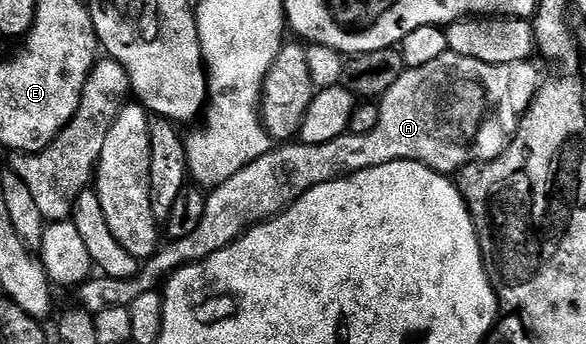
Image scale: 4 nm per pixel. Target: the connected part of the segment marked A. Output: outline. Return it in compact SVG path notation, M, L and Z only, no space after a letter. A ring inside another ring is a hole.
M445 53L434 61L429 61L422 68L403 70L402 76L381 96L376 107L376 122L368 133L363 135L344 134L332 141L324 141L324 145L308 145L301 141L295 142L295 147L290 145L275 146L267 155L252 161L248 166L242 167L240 173L236 173L228 181L224 181L209 192L206 199L206 208L202 211L202 219L197 220L196 226L190 232L187 239L171 242L170 247L163 246L145 260L139 274L133 279L107 279L94 277L81 284L82 303L87 307L87 312L97 313L108 307L129 308L141 295L153 292L154 282L165 280L174 274L179 267L185 267L188 263L197 263L206 259L212 253L216 253L221 247L233 243L243 231L270 219L279 211L295 203L301 195L311 191L313 187L319 187L325 183L331 183L333 179L349 177L357 171L367 171L380 165L388 165L396 161L412 161L422 163L425 167L432 168L439 173L457 173L463 167L472 167L476 163L490 163L496 157L506 152L514 134L510 132L510 115L494 115L494 99L502 95L498 91L498 83L502 79L510 79L510 83L518 83L518 75L506 75L506 71L486 71L486 64L480 61L470 60L468 57Z

